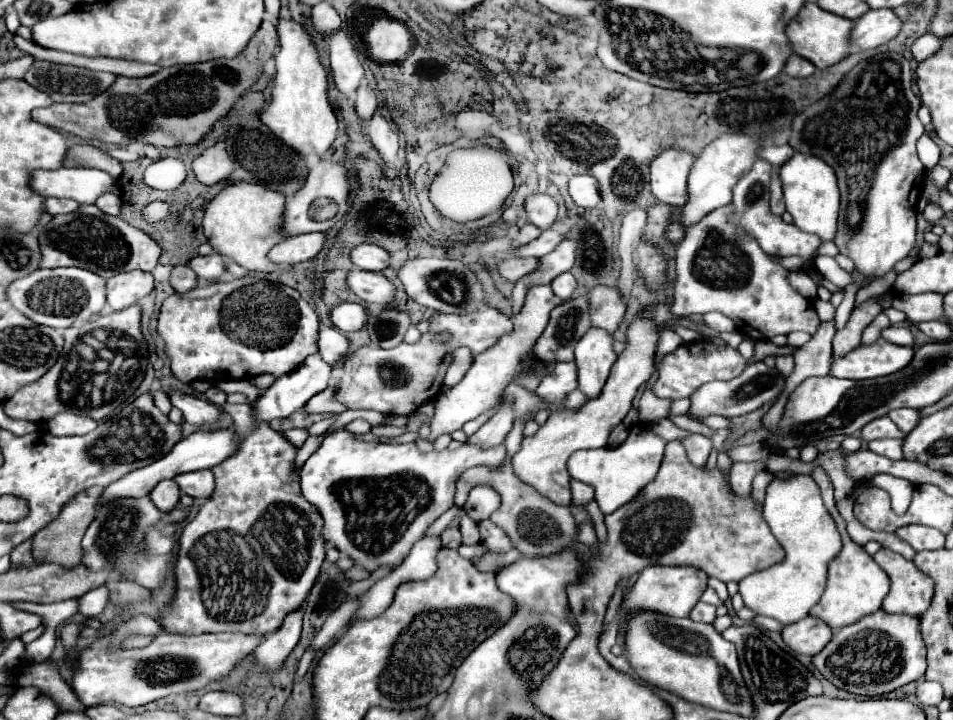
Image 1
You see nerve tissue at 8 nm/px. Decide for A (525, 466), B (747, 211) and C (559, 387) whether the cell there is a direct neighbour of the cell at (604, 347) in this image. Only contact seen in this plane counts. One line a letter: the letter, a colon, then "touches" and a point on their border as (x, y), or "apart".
A: touches (605, 382)
B: apart
C: touches (576, 375)

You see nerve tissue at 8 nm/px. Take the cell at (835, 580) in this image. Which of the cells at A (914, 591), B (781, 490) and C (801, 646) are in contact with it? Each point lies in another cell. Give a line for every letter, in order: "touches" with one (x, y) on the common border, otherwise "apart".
A: touches (888, 578)
B: touches (838, 532)
C: touches (822, 620)

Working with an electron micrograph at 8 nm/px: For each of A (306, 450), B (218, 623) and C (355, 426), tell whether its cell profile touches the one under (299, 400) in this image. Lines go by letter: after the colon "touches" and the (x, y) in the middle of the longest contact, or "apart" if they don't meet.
A: apart
B: touches (256, 417)
C: apart

